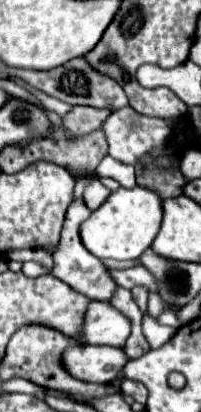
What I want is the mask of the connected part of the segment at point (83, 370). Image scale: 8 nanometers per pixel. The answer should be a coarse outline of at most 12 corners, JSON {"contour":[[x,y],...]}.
{"contour":[[68,346],[64,366],[84,382],[108,384],[128,356],[112,346]]}

